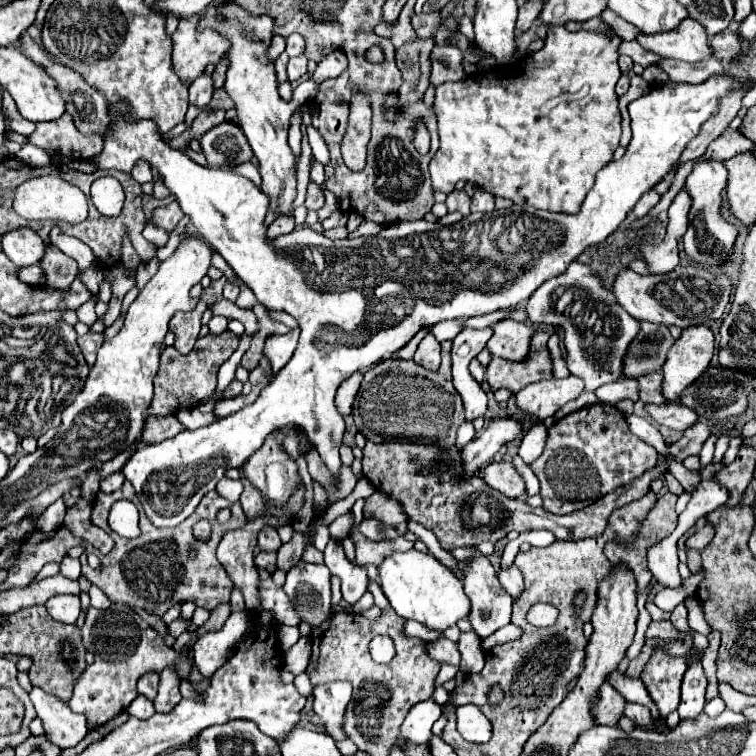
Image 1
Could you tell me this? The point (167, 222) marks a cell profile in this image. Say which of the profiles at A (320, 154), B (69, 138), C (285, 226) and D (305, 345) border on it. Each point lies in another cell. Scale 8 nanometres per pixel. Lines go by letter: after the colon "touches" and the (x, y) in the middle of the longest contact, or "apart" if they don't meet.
A: apart
B: apart
C: apart
D: touches (180, 207)

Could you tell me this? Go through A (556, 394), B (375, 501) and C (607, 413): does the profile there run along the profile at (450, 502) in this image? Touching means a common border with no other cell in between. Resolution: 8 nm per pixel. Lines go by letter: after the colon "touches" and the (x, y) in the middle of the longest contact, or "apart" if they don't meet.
A: apart
B: touches (395, 499)
C: touches (597, 499)

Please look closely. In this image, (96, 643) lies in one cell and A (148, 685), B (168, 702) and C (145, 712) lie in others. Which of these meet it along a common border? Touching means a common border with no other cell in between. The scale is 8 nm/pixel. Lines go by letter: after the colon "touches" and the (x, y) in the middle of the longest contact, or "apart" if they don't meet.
A: touches (141, 676)
B: touches (177, 669)
C: touches (132, 701)

